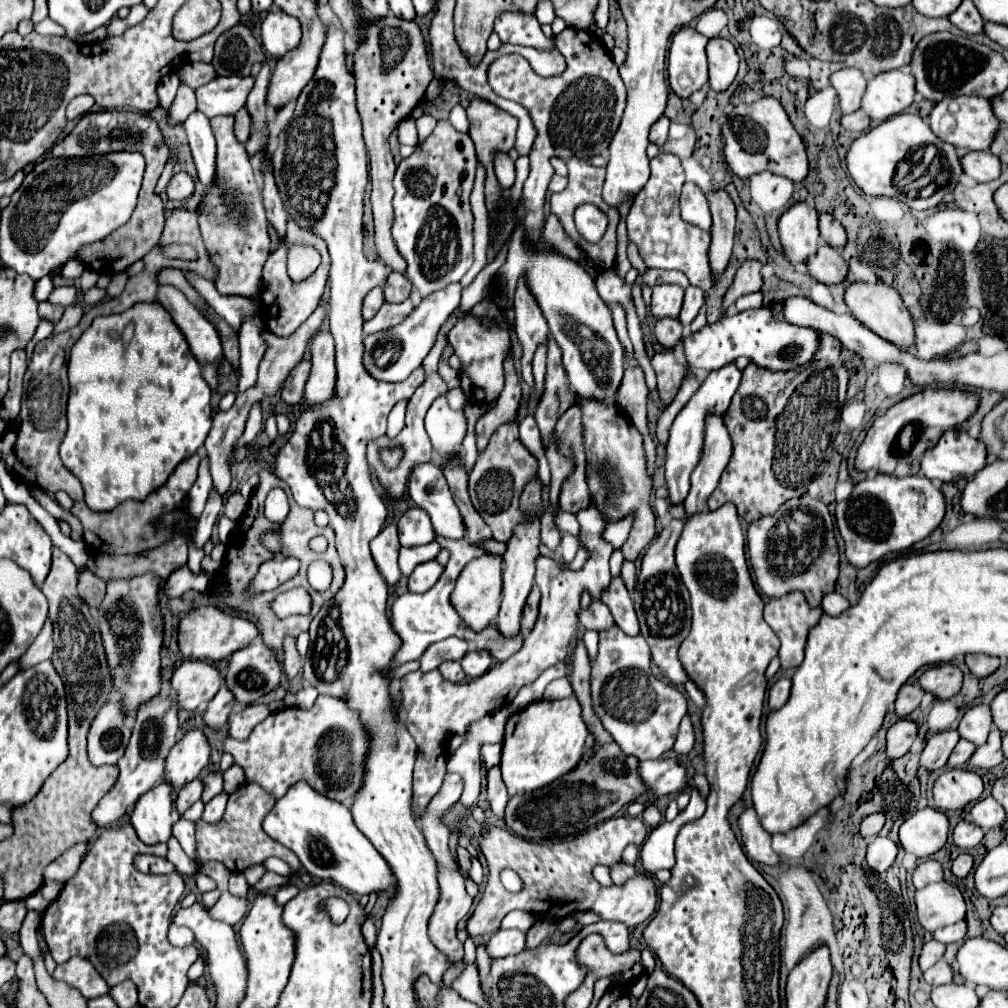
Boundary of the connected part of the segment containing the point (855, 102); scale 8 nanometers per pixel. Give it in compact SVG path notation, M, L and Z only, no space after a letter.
M842 68L836 74L832 74L830 82L838 92L840 108L844 114L852 114L860 110L860 98L864 96L864 86L866 86L866 78L860 70Z

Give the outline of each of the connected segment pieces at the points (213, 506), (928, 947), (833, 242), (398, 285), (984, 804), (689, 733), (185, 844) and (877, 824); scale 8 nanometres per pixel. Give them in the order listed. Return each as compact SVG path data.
M212 488L210 490L210 496L208 496L208 502L206 502L206 508L204 508L204 512L202 512L200 520L198 520L196 534L194 534L198 548L202 548L204 542L212 536L212 528L214 528L218 516L222 514L222 506L224 506L222 494L216 488Z
M930 940L924 944L922 954L920 954L920 968L928 970L930 966L934 966L946 952L946 944L940 944L936 940Z
M820 214L820 236L828 246L838 250L842 250L848 240L844 226L830 214Z
M392 272L384 286L386 302L404 302L410 296L410 290L412 290L410 280L400 272Z
M988 796L984 800L978 800L972 806L972 810L968 814L968 820L974 822L976 826L980 826L986 832L986 830L990 830L994 826L1000 826L1006 820L1006 812L992 796Z
M684 716L682 718L682 724L680 724L680 732L678 732L676 744L674 744L674 750L676 750L676 754L688 754L694 744L695 733L692 730L692 722L690 722L688 716Z
M180 818L174 824L174 838L180 842L180 846L184 848L184 852L194 860L194 850L196 850L196 830L194 830L194 822Z
M876 812L876 814L870 814L862 820L860 824L860 834L866 838L866 840L872 840L874 836L878 836L878 832L882 830L884 826L884 814L882 812Z

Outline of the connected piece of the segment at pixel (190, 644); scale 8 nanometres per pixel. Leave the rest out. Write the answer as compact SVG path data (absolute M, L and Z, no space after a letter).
M200 606L190 610L178 626L178 648L184 658L194 658L194 660L224 660L230 658L236 650L246 648L258 638L258 628L254 622L240 618L240 616L230 616L224 614L222 610L214 606Z

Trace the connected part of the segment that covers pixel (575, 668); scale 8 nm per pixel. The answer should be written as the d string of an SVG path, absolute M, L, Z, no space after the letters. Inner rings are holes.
M578 634L576 648L570 658L570 682L574 694L582 706L582 718L588 730L594 734L596 744L592 750L584 752L582 760L574 770L560 776L556 782L532 792L532 794L516 794L508 800L504 822L506 826L526 840L540 840L540 842L556 842L566 836L576 836L586 832L588 828L616 816L624 810L630 802L640 798L648 792L648 786L640 782L638 774L638 758L626 756L614 738L604 730L600 720L592 710L590 700L590 658L582 636Z

